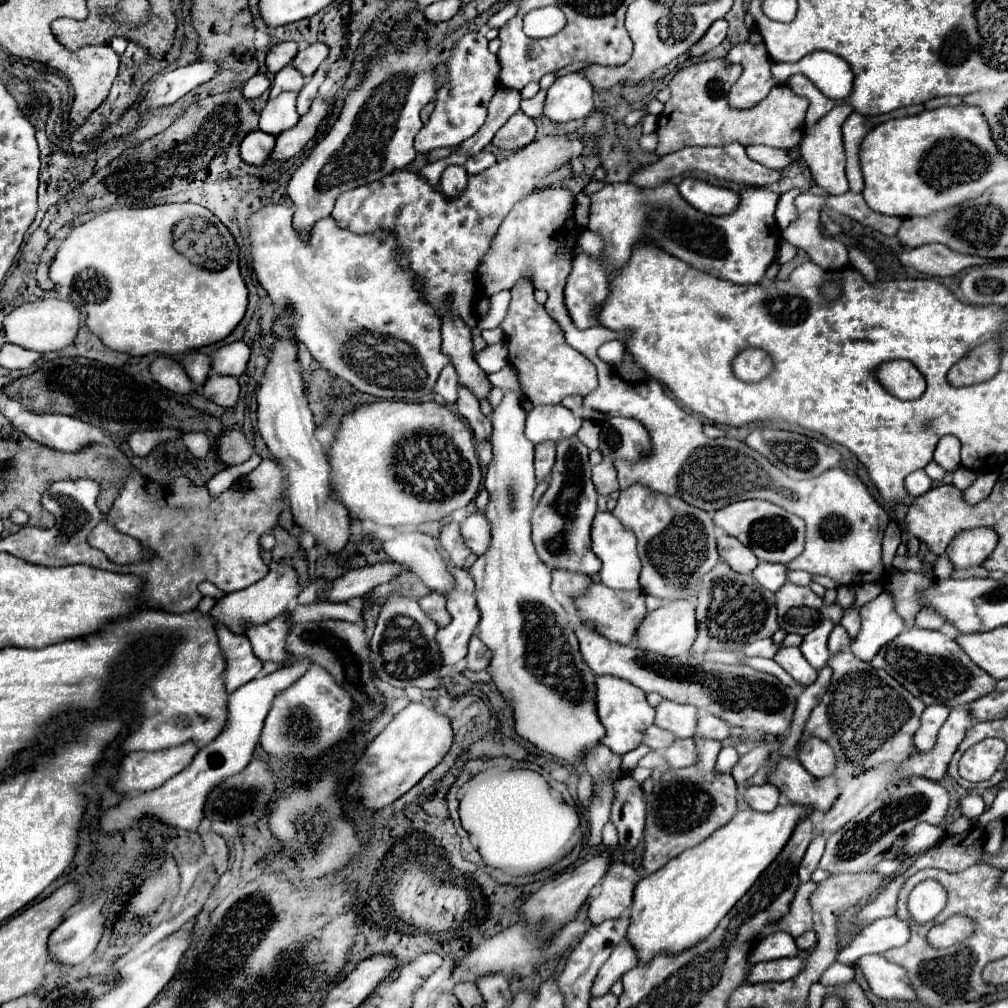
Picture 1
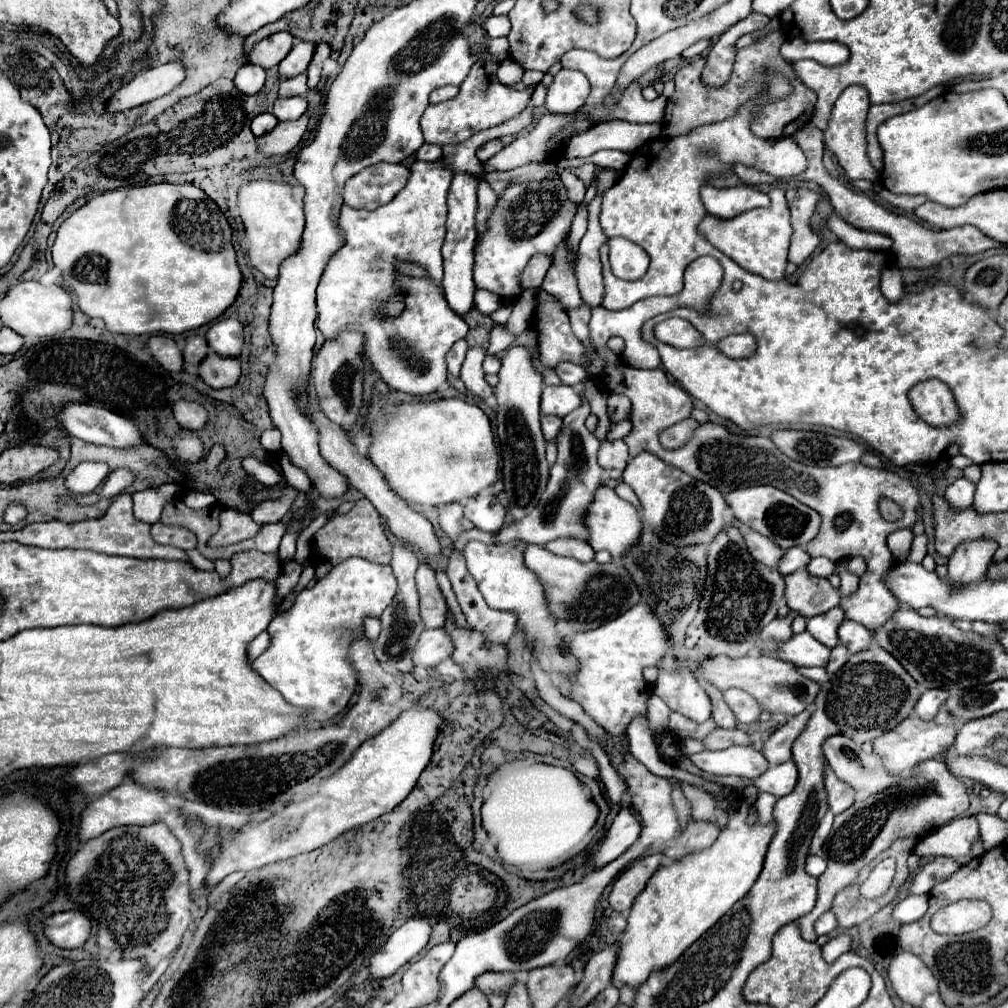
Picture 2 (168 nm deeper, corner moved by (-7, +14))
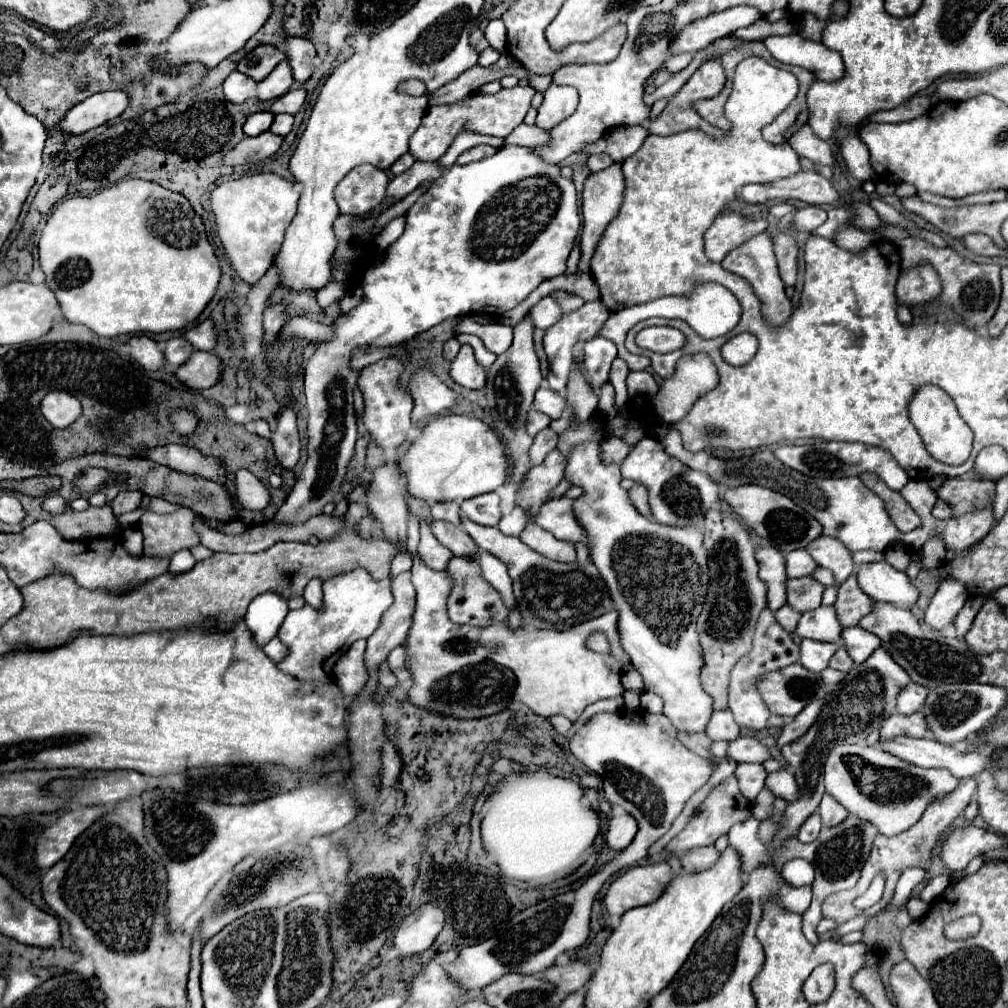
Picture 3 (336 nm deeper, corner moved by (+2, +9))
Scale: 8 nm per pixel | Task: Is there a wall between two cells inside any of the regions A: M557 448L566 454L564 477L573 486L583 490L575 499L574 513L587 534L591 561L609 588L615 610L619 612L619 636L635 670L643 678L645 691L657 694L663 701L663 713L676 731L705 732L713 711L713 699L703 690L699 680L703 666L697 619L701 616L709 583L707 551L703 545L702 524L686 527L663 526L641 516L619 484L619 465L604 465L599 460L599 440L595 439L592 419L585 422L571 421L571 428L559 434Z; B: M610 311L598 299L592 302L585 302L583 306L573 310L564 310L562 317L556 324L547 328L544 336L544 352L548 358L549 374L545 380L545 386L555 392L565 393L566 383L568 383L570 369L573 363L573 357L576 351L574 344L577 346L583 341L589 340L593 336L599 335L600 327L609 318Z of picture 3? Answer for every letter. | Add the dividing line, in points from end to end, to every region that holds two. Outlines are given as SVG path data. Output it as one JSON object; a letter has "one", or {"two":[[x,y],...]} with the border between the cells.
{"A":"one","B":"one"}

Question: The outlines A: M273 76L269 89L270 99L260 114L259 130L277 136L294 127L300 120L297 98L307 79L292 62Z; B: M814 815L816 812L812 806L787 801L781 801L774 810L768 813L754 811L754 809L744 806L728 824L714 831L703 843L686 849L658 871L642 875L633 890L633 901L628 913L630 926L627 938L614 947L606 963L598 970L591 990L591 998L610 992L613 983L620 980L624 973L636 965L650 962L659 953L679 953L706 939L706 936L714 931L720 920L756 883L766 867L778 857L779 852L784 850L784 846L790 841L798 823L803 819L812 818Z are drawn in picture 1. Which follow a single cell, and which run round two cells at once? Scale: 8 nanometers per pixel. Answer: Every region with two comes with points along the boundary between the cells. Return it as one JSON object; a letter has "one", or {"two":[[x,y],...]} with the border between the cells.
{"A":{"two":[[298,92],[295,90],[284,90],[270,98]]},"B":{"two":[[627,938],[635,949],[639,963]]}}

